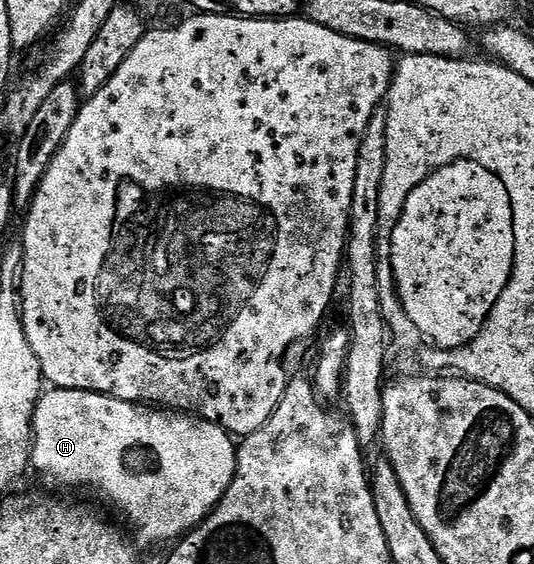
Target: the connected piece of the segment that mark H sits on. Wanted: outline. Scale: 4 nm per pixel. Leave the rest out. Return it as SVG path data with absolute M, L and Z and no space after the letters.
M49 388L42 393L39 404L33 413L31 466L34 471L37 469L45 477L47 485L54 486L57 490L90 490L91 493L98 494L107 505L114 506L137 529L137 538L143 545L157 546L160 542L173 544L178 540L184 539L185 535L190 530L194 530L219 504L219 500L227 492L227 488L235 476L237 446L235 445L234 435L224 430L219 424L207 421L206 418L198 418L194 415L168 408L158 408L153 404L124 402L118 398L113 398L110 394L97 394L94 390L58 390Z

